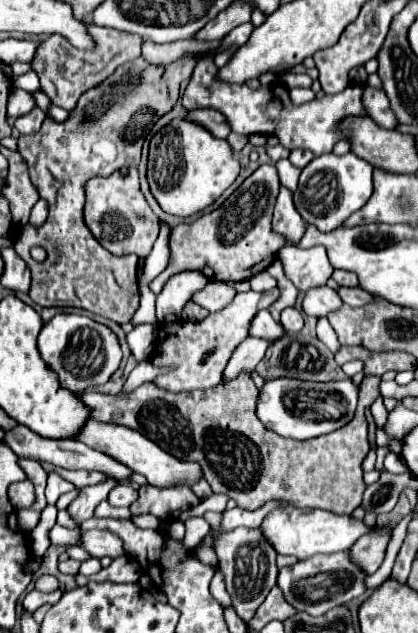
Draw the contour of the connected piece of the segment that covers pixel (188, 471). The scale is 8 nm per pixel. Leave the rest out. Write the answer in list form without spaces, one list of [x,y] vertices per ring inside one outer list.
[[[87,419],[87,425],[83,425],[83,429],[79,429],[79,435],[75,435],[73,439],[75,441],[83,441],[85,445],[91,445],[91,449],[99,449],[101,453],[107,453],[109,457],[115,457],[119,463],[127,465],[135,473],[145,475],[147,481],[151,485],[155,485],[155,487],[193,485],[195,481],[199,481],[203,477],[197,463],[179,461],[179,459],[171,457],[159,445],[155,445],[153,441],[149,441],[147,437],[143,437],[139,431],[127,429],[123,425],[107,425],[107,423],[99,423],[99,421]]]

